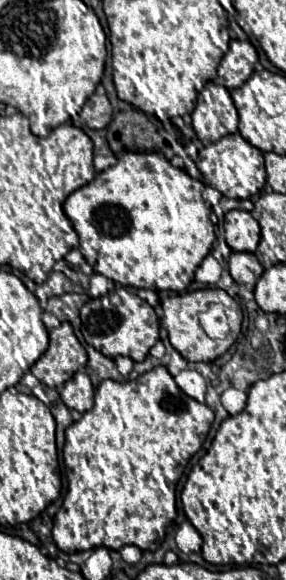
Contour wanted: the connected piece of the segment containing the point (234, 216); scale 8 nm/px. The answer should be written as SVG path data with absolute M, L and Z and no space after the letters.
M230 210L224 218L226 242L236 252L254 252L260 242L260 226L246 210Z

